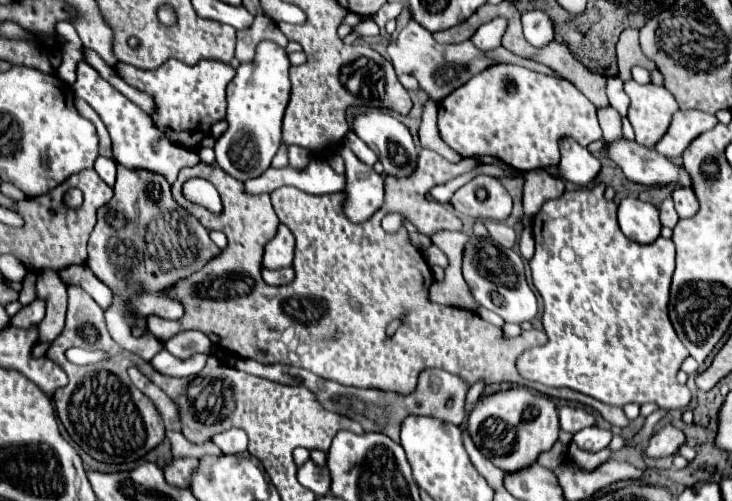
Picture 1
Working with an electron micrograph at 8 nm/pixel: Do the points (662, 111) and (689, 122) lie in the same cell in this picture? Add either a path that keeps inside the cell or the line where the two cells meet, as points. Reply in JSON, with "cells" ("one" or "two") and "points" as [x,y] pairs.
{"cells":"two","points":[[655,148],[655,145],[666,135],[669,125],[671,124],[673,115],[679,110]]}

